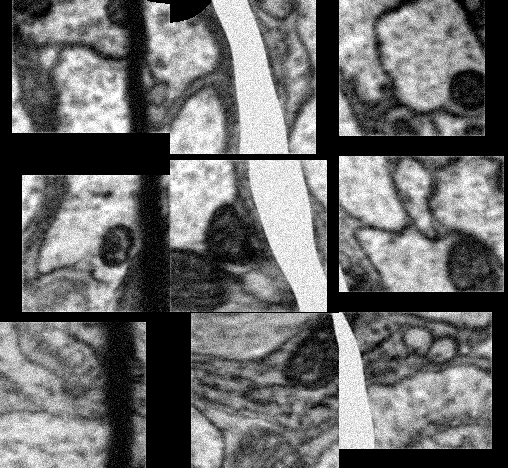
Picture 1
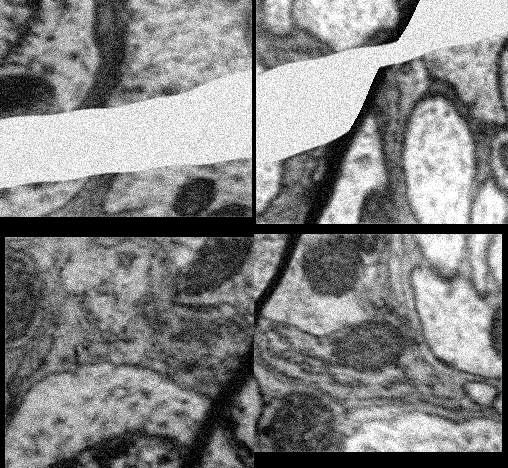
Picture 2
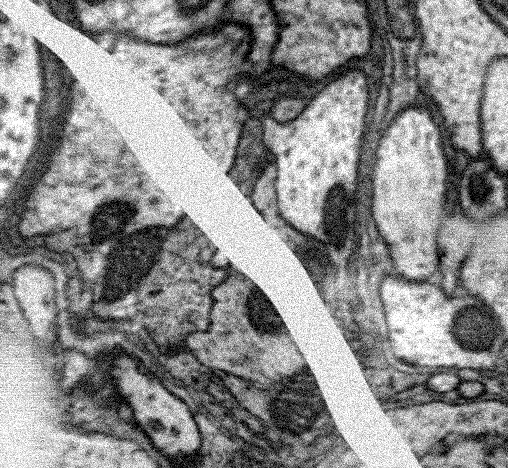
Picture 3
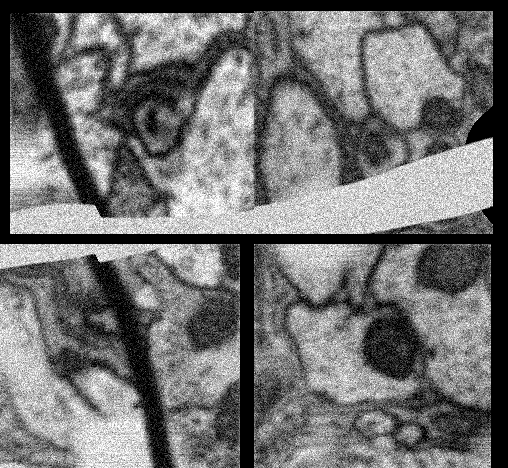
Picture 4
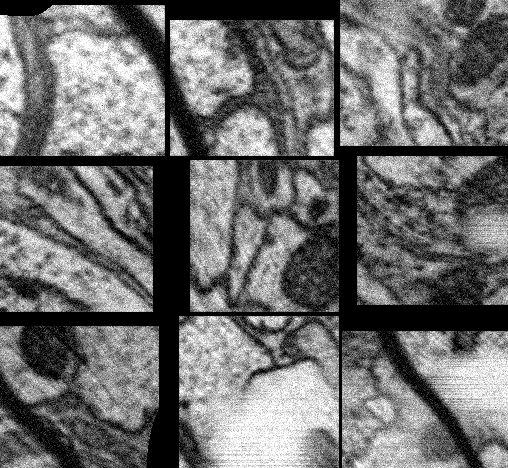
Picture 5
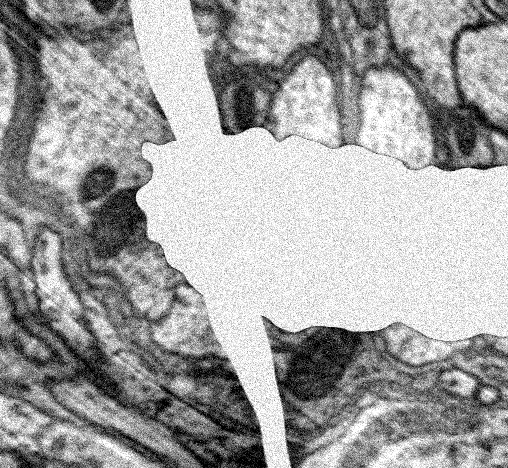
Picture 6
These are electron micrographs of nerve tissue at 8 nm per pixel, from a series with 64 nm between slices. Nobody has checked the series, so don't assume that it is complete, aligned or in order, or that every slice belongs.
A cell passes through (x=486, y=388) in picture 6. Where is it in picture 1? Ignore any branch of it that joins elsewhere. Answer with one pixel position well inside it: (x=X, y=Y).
(x=441, y=351)

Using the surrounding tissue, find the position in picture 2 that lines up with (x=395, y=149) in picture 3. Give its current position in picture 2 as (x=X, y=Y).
(x=415, y=130)

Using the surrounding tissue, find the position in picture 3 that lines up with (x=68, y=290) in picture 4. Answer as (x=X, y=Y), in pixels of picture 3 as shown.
(x=89, y=270)

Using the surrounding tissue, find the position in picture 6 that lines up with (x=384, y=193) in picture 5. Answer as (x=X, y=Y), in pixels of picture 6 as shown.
(x=185, y=369)

